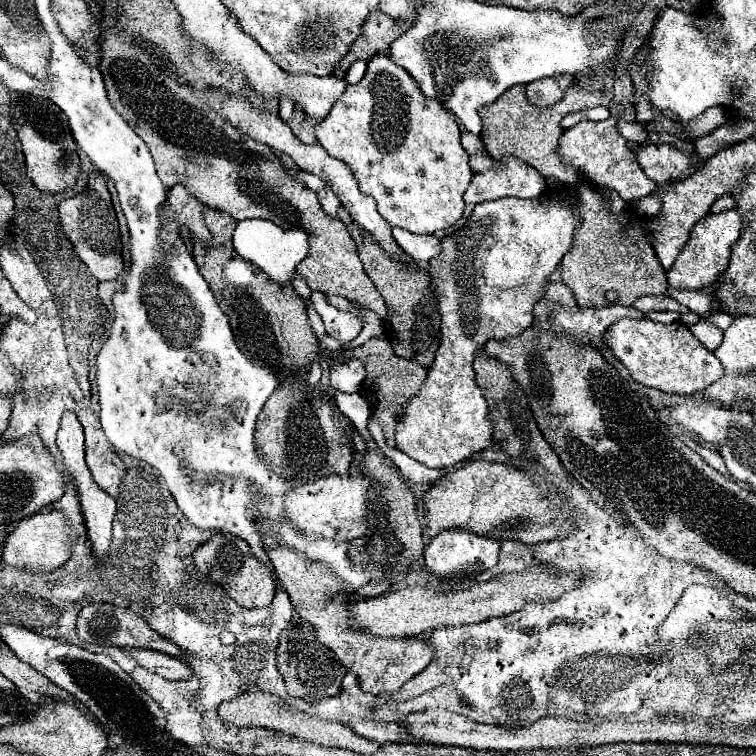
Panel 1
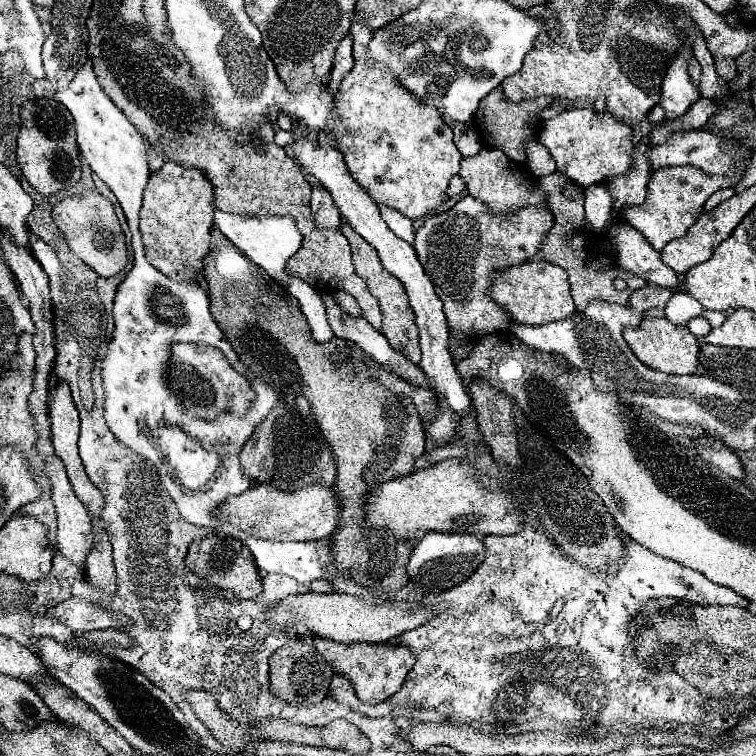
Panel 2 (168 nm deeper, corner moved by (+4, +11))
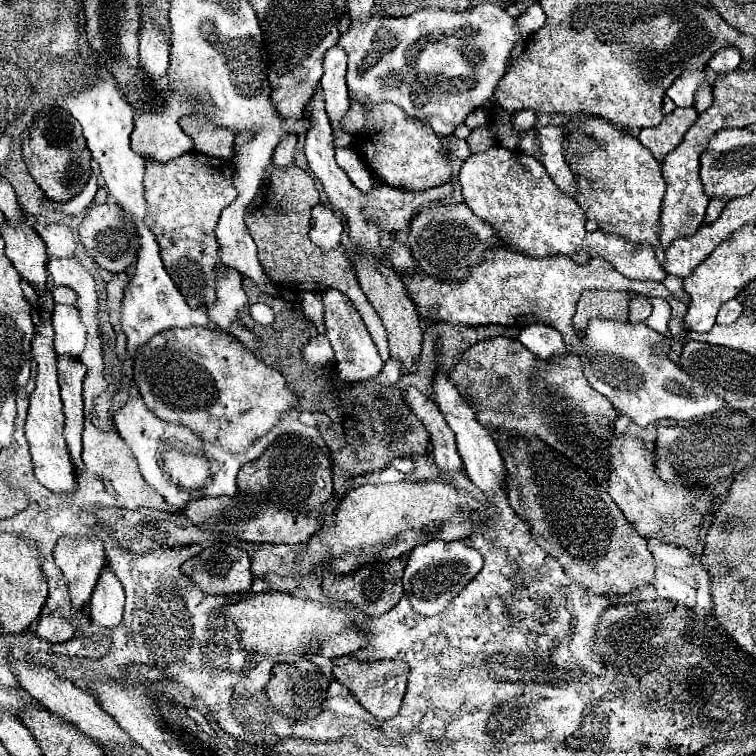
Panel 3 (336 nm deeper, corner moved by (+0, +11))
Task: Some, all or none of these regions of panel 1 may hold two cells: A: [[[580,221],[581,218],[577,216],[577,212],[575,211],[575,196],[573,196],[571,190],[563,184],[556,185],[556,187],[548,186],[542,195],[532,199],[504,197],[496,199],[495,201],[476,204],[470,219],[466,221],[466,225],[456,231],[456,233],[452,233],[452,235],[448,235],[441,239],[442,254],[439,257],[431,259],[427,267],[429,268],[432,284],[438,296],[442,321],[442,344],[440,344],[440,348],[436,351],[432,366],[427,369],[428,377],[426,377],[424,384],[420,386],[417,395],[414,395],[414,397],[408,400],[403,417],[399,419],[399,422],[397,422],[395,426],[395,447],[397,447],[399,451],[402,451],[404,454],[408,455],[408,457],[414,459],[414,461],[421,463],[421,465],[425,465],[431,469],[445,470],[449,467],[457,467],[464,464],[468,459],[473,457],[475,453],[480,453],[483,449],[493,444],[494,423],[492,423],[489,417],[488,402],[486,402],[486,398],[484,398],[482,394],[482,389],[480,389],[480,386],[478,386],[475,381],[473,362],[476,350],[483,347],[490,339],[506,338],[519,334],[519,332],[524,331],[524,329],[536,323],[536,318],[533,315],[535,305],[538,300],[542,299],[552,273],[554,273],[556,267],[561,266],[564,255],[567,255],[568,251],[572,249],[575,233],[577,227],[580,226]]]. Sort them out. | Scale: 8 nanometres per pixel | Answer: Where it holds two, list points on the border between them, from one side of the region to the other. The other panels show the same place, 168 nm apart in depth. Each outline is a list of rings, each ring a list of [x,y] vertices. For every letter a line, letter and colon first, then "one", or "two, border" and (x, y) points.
A: one

